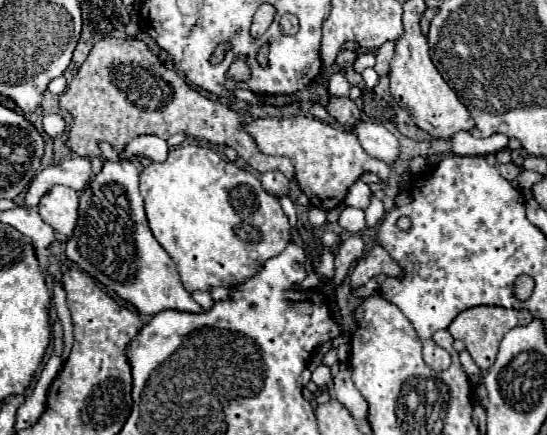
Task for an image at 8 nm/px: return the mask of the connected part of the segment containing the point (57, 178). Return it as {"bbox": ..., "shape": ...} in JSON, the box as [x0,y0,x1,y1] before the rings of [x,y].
{"bbox":[24,156,92,206],"shape":[[[80,156],[64,160],[54,166],[48,166],[34,176],[24,202],[26,202],[26,206],[38,206],[42,194],[46,194],[46,190],[50,190],[50,186],[54,186],[54,184],[62,184],[72,190],[82,190],[90,182],[90,176],[92,176],[90,160],[80,158]]]}

